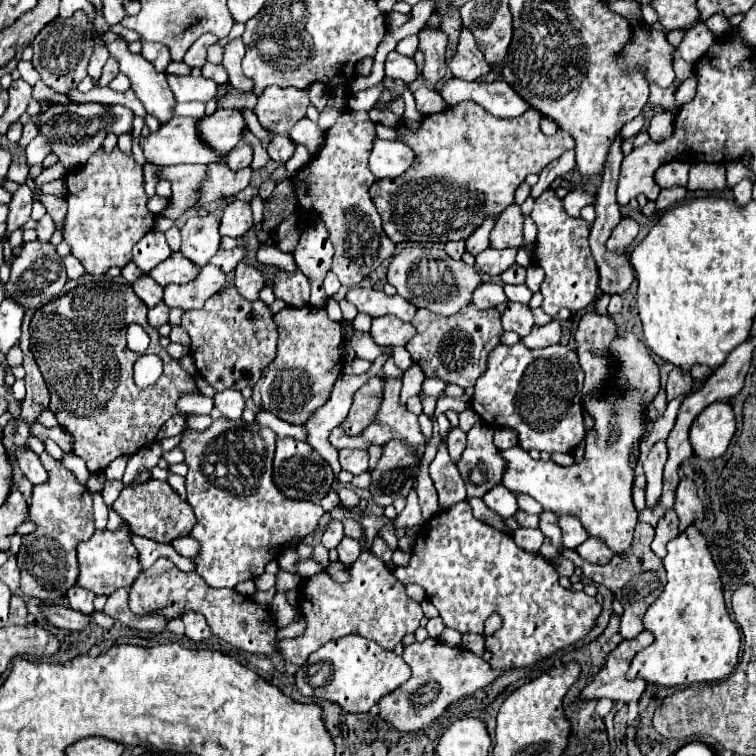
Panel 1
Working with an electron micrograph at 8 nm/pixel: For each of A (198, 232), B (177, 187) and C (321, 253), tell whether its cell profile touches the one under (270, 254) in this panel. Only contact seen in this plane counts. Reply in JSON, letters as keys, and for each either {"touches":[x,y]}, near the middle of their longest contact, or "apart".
{"A":"apart","B":"apart","C":{"touches":[294,259]}}

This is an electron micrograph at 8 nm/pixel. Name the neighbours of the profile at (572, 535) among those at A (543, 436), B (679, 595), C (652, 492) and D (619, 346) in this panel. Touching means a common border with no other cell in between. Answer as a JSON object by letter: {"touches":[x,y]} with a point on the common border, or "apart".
{"A":"apart","B":"apart","C":"apart","D":{"touches":[579,520]}}

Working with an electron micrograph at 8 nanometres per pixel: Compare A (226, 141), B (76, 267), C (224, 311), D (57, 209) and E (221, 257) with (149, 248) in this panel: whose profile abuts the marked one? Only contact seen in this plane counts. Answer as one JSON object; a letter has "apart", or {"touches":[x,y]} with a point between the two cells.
{"A":"apart","B":"apart","C":"apart","D":"apart","E":"apart"}

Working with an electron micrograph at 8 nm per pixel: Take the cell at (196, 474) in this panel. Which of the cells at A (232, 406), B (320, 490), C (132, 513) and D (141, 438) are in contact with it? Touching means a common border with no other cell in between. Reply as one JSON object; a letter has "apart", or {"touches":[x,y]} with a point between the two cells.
{"A":{"touches":[232,419]},"B":{"touches":[278,488]},"C":{"touches":[193,514]},"D":"apart"}

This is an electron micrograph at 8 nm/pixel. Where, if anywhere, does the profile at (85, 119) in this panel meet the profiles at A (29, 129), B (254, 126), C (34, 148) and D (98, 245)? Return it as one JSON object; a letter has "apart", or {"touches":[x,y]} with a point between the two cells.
{"A":{"touches":[36,125]},"B":"apart","C":{"touches":[47,140]},"D":{"touches":[86,162]}}

